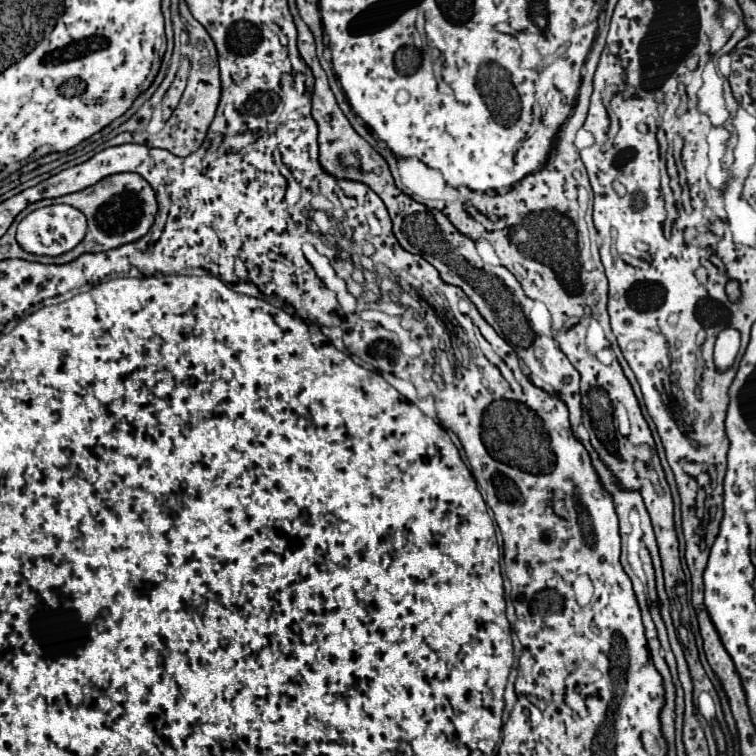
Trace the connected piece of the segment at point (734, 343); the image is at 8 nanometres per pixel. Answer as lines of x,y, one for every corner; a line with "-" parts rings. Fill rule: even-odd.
725,329
719,333
715,343
715,367
717,371
727,371
735,363
739,351
739,333
735,329

